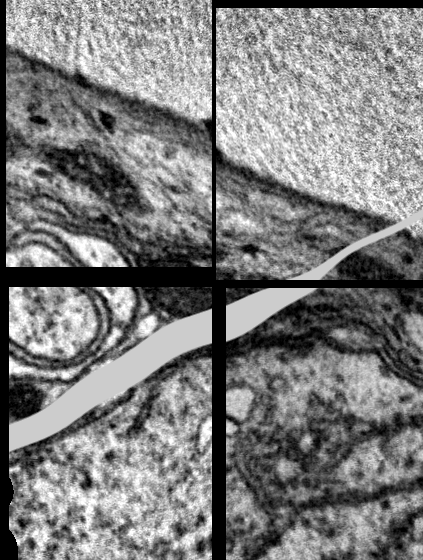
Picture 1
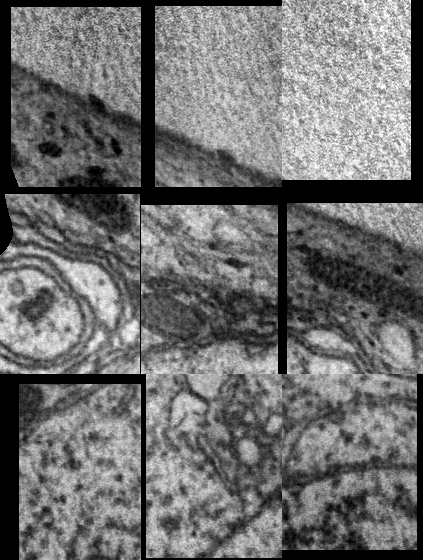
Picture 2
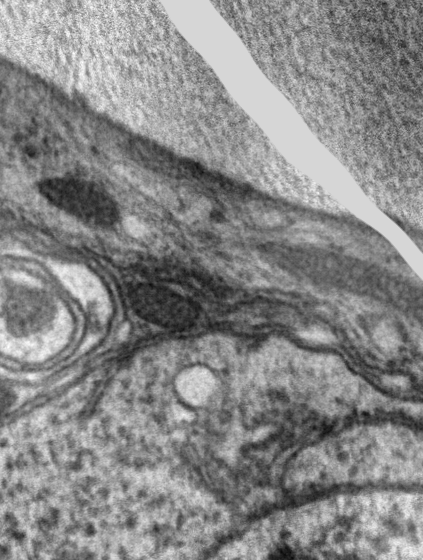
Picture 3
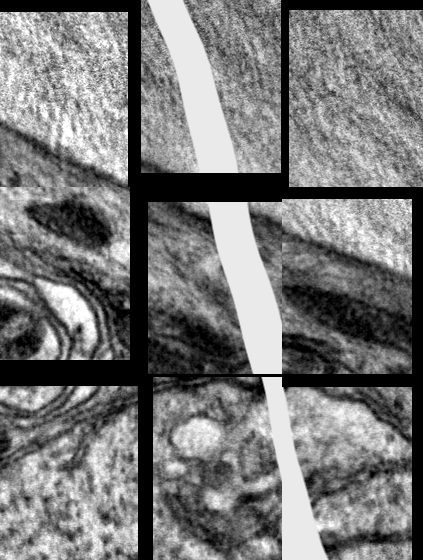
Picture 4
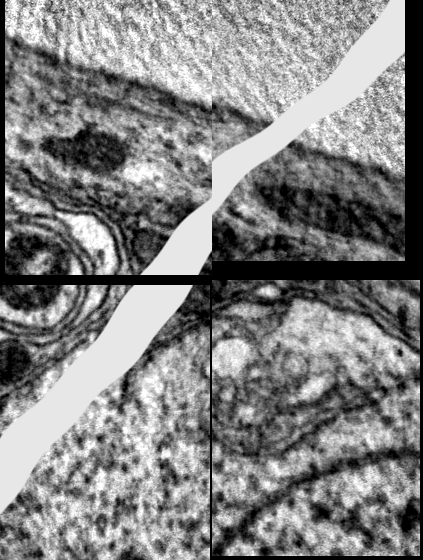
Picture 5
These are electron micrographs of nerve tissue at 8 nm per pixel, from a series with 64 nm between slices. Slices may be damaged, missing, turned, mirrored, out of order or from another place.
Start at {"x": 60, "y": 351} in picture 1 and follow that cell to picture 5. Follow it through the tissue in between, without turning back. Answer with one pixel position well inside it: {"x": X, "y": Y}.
{"x": 22, "y": 267}

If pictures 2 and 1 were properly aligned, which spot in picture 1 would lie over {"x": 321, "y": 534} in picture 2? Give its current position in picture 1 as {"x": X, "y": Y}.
{"x": 371, "y": 557}

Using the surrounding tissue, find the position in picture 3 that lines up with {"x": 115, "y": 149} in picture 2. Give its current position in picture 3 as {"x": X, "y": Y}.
{"x": 93, "y": 152}

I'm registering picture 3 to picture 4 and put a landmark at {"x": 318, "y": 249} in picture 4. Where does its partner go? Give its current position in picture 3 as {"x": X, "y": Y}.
{"x": 285, "y": 205}

